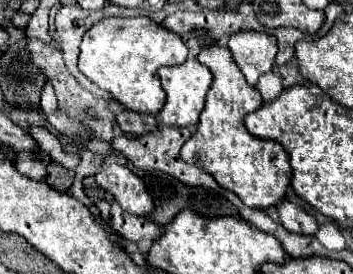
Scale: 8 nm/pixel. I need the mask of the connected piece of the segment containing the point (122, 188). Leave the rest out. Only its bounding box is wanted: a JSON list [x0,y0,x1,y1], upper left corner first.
[95,165,153,215]

